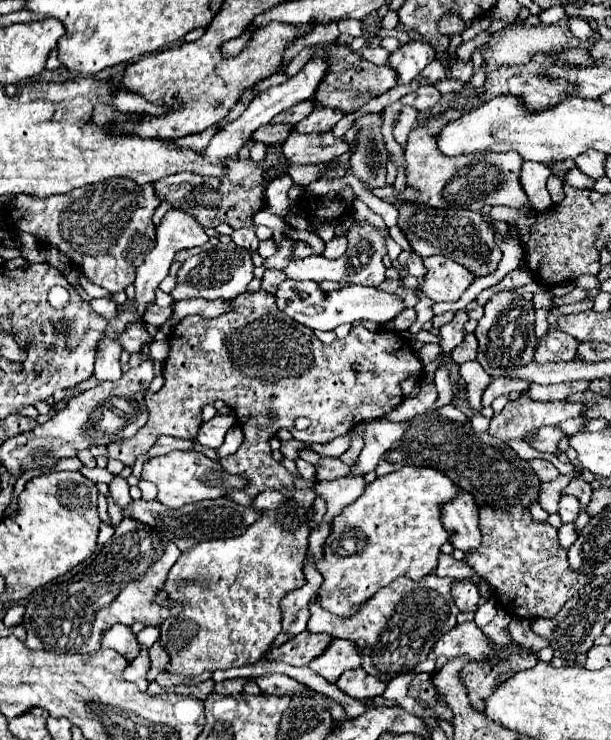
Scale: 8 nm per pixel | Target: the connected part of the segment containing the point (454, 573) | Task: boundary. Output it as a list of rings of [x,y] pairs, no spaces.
[[[441,555],[439,557],[439,565],[435,569],[435,573],[439,577],[457,577],[457,579],[463,579],[463,577],[475,577],[477,573],[467,565],[467,563],[459,563],[455,561],[451,555]]]

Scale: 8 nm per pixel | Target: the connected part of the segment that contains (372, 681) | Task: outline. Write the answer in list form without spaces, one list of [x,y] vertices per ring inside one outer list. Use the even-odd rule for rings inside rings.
[[[357,667],[353,671],[345,671],[335,685],[343,693],[357,697],[357,699],[371,699],[375,695],[383,695],[383,691],[387,689],[387,681],[365,673],[363,667]]]

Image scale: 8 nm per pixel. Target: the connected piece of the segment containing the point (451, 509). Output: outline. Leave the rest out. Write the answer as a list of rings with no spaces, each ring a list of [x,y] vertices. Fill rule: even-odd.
[[[459,489],[459,497],[455,501],[449,501],[449,505],[443,507],[443,523],[455,533],[451,545],[465,555],[471,555],[481,545],[481,531],[477,521],[479,509],[475,501],[471,501],[471,495],[463,493],[463,489]]]

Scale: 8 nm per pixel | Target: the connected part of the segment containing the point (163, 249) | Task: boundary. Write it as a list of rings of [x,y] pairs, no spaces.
[[[171,209],[171,211],[165,213],[163,221],[161,221],[159,227],[157,227],[157,243],[155,243],[155,247],[151,249],[151,253],[145,257],[143,265],[139,265],[137,277],[135,277],[135,283],[133,283],[133,285],[135,285],[135,311],[137,311],[139,317],[143,315],[145,307],[155,301],[155,289],[157,289],[159,283],[167,277],[169,265],[171,265],[175,253],[177,253],[179,249],[205,245],[207,241],[209,241],[209,237],[207,237],[207,233],[205,233],[205,227],[199,225],[199,221],[197,221],[195,217],[191,217],[191,215],[185,213],[185,211],[177,211],[177,209]]]

